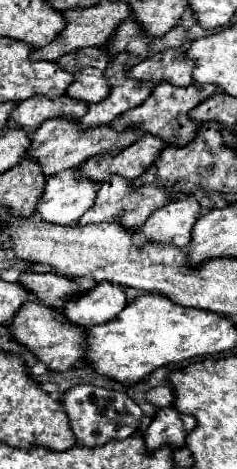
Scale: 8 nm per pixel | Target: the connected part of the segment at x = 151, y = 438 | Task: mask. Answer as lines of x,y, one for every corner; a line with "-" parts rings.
163,407
157,411
151,425
143,433
145,447
151,449
151,453
163,445
181,449
185,445
185,437
193,431
193,427
195,419
191,415
183,415
173,407

